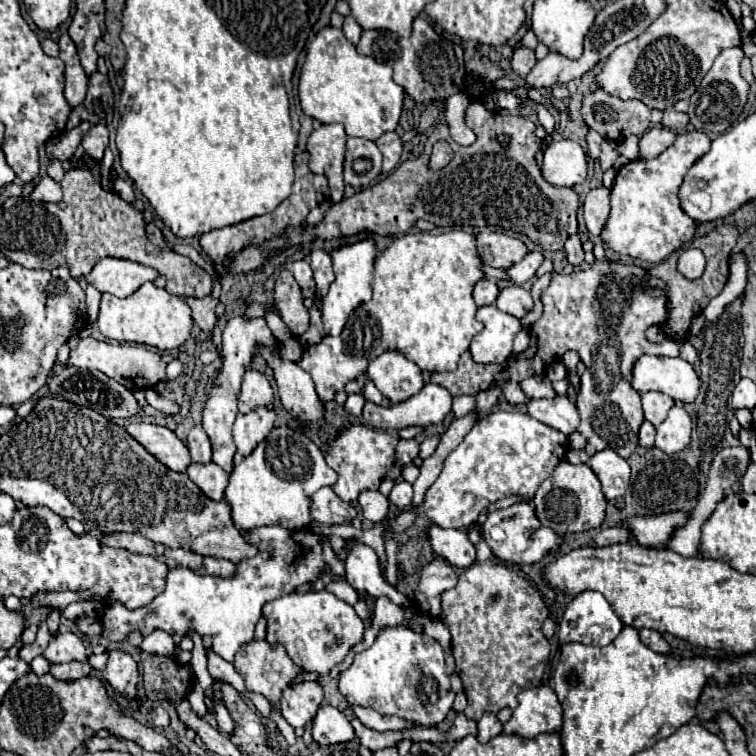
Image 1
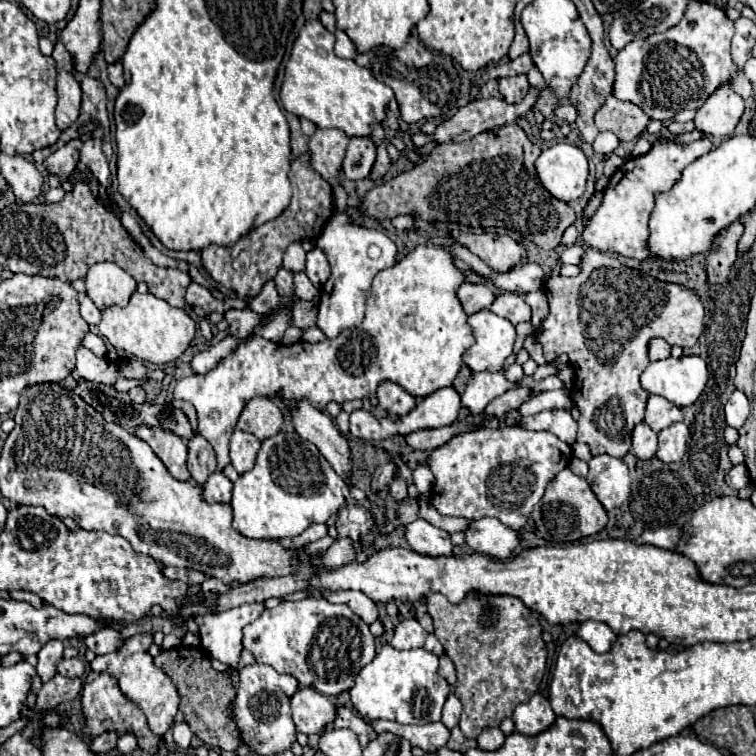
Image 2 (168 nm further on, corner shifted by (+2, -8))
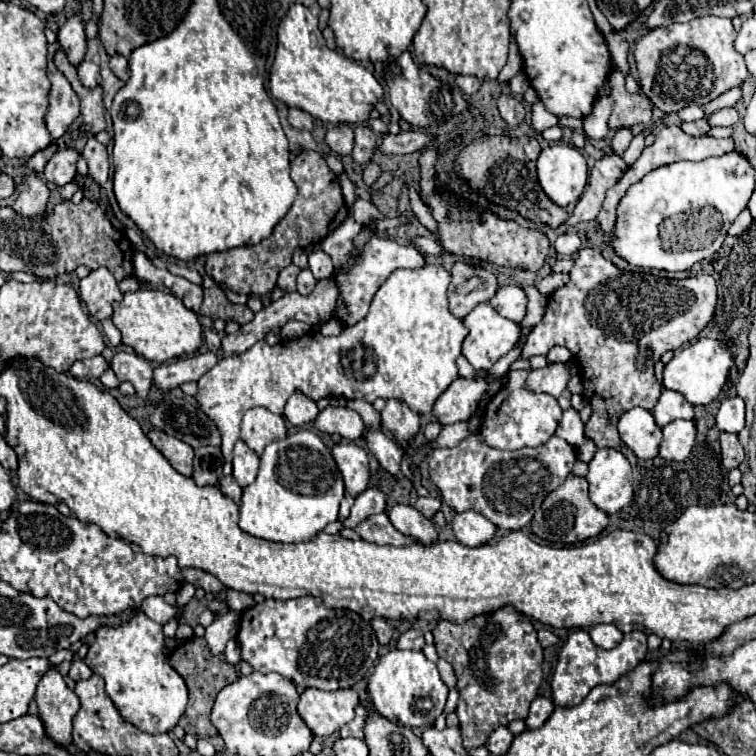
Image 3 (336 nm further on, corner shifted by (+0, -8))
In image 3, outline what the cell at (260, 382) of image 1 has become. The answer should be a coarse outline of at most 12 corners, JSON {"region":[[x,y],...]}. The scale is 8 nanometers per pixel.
{"region":[[266,407],[244,413],[242,439],[258,455],[288,433]]}

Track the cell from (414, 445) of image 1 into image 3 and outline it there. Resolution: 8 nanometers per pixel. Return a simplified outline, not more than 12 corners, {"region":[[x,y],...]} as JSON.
{"region":[[380,487],[362,491],[344,527],[386,509],[386,495]]}

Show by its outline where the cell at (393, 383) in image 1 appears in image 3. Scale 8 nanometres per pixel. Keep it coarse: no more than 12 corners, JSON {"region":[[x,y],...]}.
{"region":[[388,399],[382,423],[400,443],[420,429],[420,417],[398,399]]}

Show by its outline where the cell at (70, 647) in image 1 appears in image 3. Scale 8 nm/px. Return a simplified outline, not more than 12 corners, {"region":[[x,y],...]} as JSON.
{"region":[[74,659],[68,675],[74,681],[88,679],[92,671],[82,659]]}

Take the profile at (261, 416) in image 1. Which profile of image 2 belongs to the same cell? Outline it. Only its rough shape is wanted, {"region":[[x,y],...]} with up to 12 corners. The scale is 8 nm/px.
{"region":[[236,429],[230,439],[232,467],[240,475],[254,467],[262,443]]}

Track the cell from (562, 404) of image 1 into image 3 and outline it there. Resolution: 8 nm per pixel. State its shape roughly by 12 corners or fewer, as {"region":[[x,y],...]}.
{"region":[[576,409],[564,411],[556,435],[572,447],[584,443]]}

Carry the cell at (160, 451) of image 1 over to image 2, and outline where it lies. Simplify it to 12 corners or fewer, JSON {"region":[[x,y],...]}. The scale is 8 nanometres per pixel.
{"region":[[138,427],[174,479],[188,481],[186,445],[164,429]]}

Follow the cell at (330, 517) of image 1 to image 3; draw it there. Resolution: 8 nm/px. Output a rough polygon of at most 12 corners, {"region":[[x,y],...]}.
{"region":[[376,513],[354,527],[360,539],[378,545],[410,545],[386,513]]}

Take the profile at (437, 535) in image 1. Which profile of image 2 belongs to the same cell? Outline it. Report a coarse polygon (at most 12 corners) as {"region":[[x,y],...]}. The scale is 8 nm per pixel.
{"region":[[424,519],[404,527],[408,545],[424,555],[452,555],[450,533]]}

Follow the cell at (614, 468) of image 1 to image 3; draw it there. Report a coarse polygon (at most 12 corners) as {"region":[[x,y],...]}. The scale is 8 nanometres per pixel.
{"region":[[618,449],[588,463],[590,499],[612,515],[633,499],[633,470]]}

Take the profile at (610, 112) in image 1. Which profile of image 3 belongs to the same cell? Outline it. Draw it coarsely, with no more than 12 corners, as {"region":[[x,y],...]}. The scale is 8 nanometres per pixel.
{"region":[[610,73],[612,131],[650,125],[650,101],[624,89],[624,75]]}

